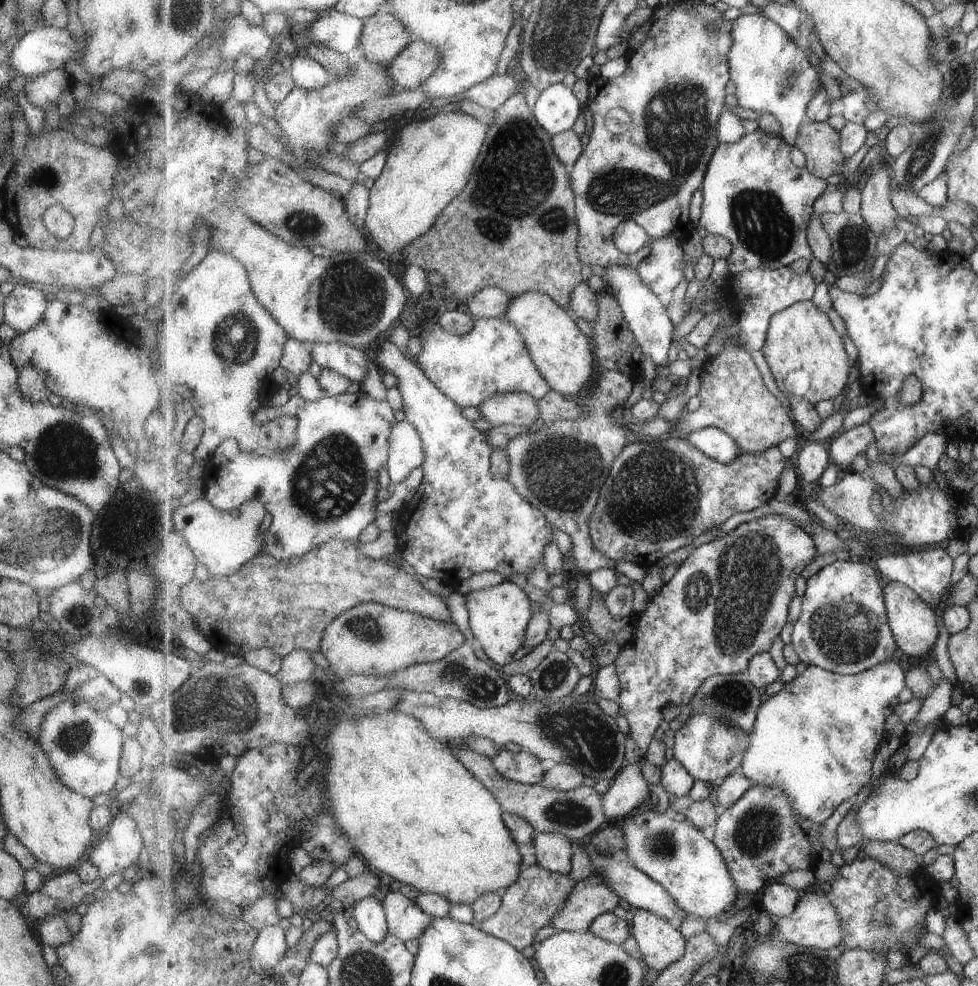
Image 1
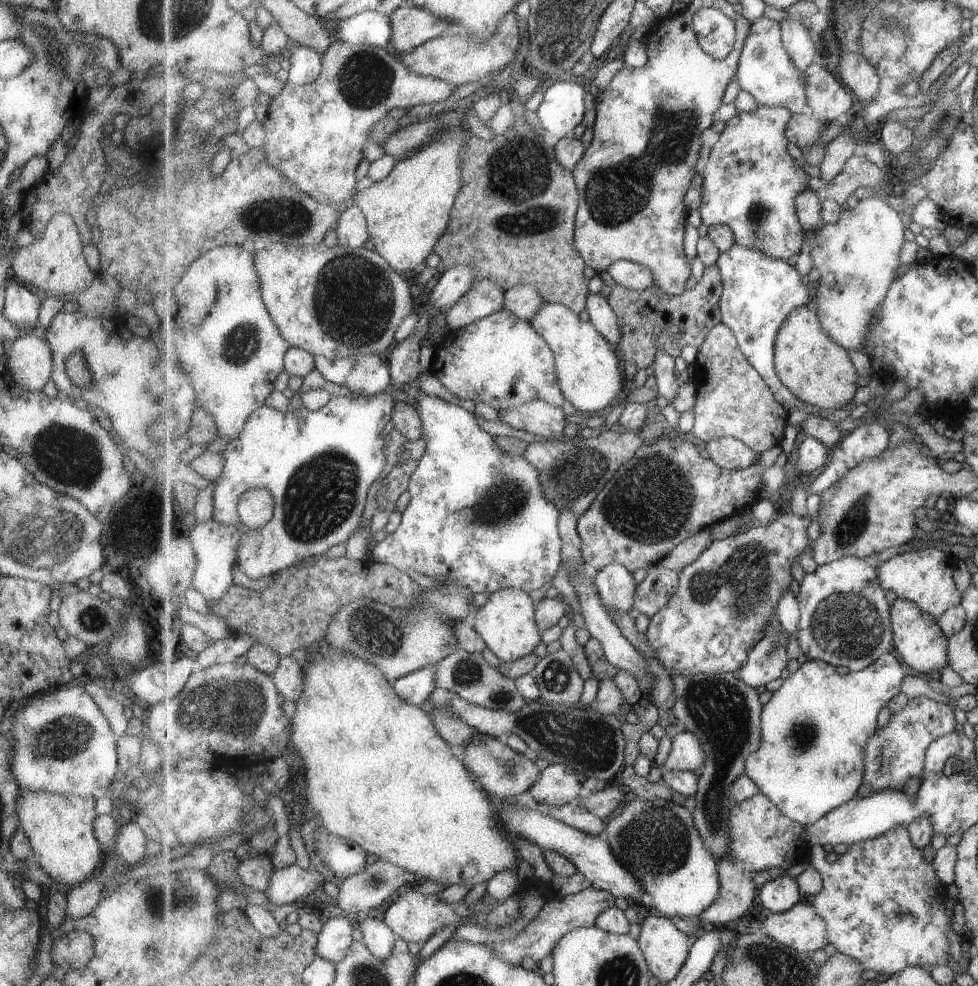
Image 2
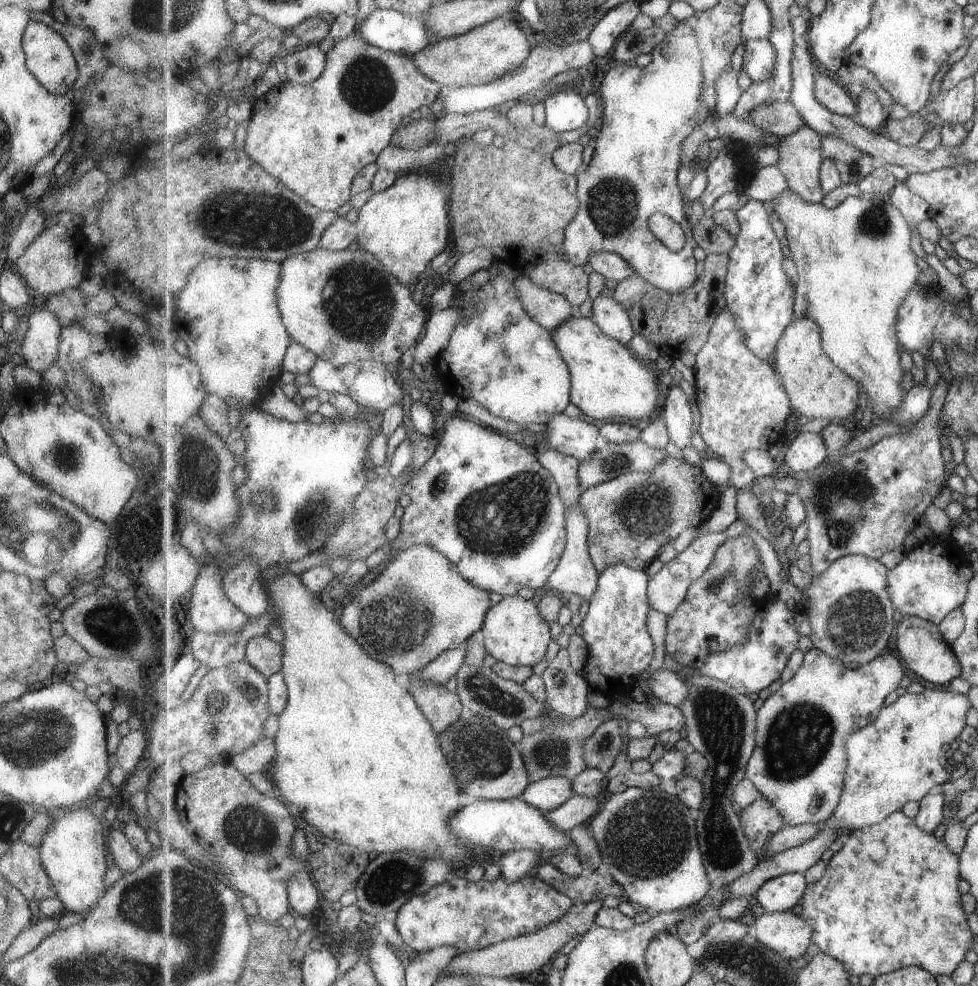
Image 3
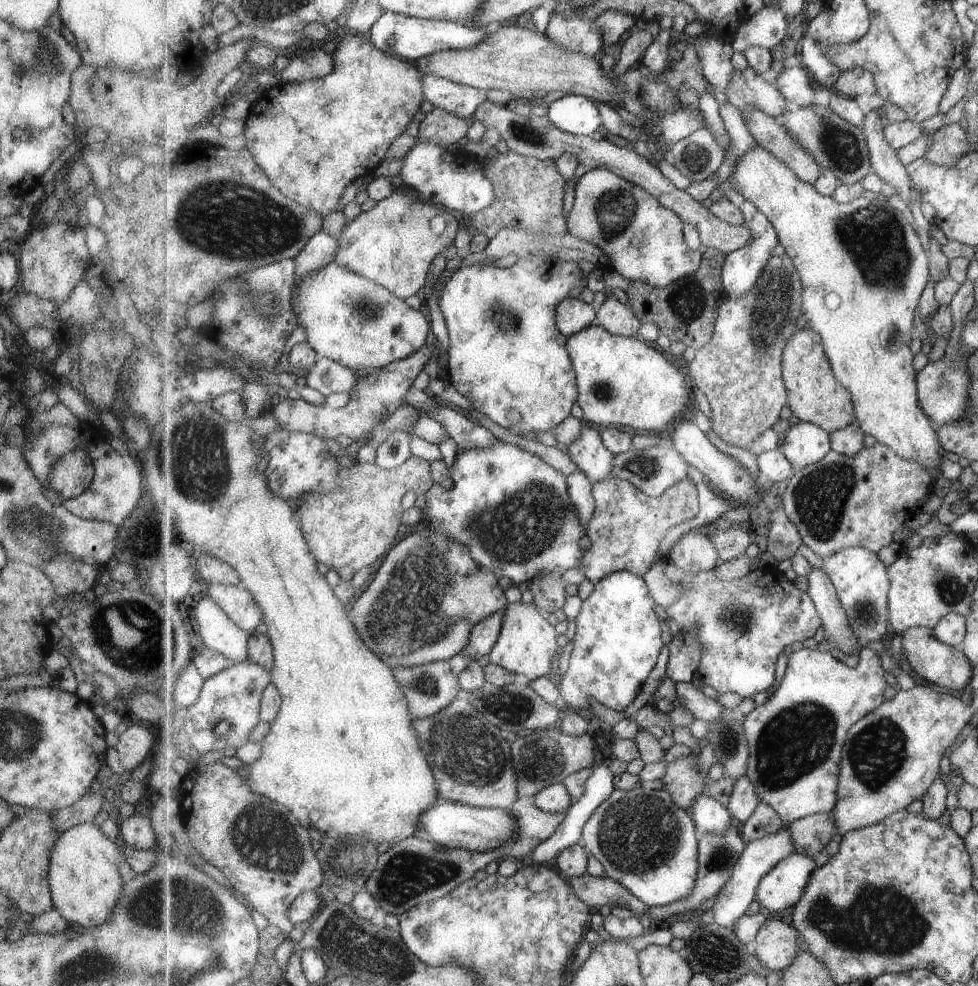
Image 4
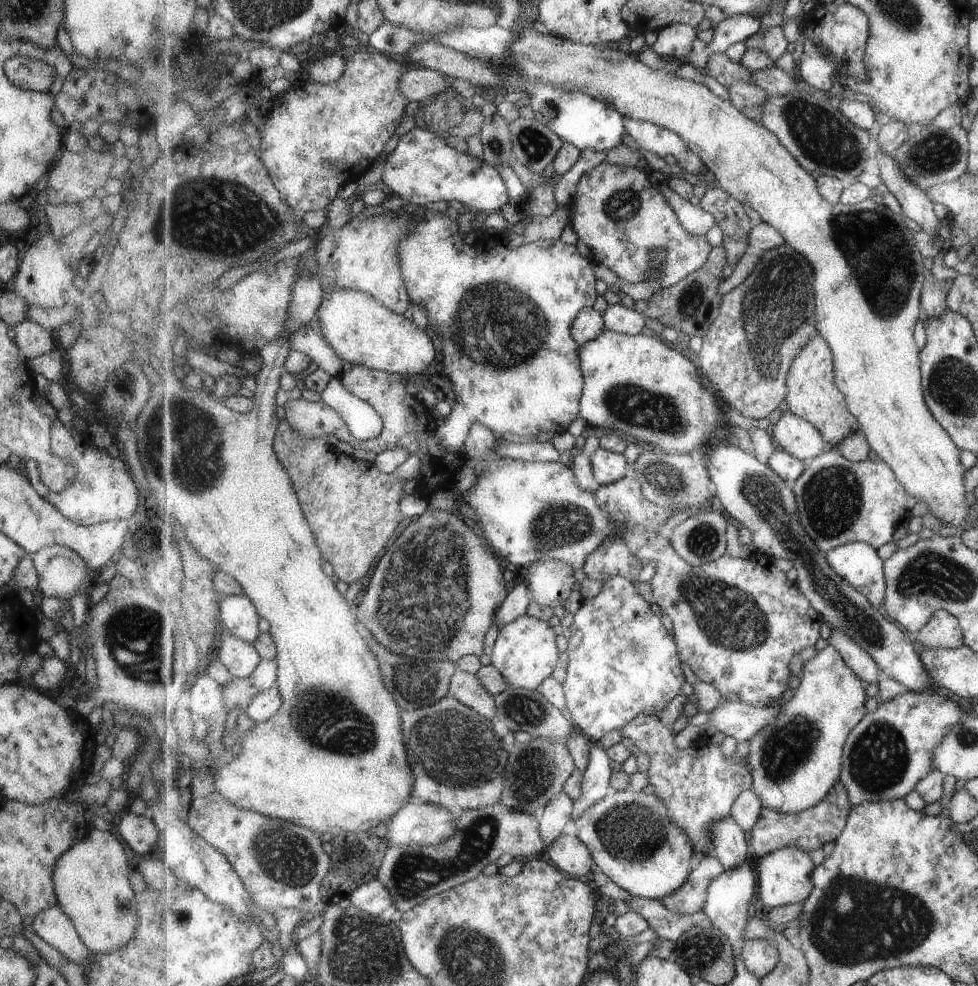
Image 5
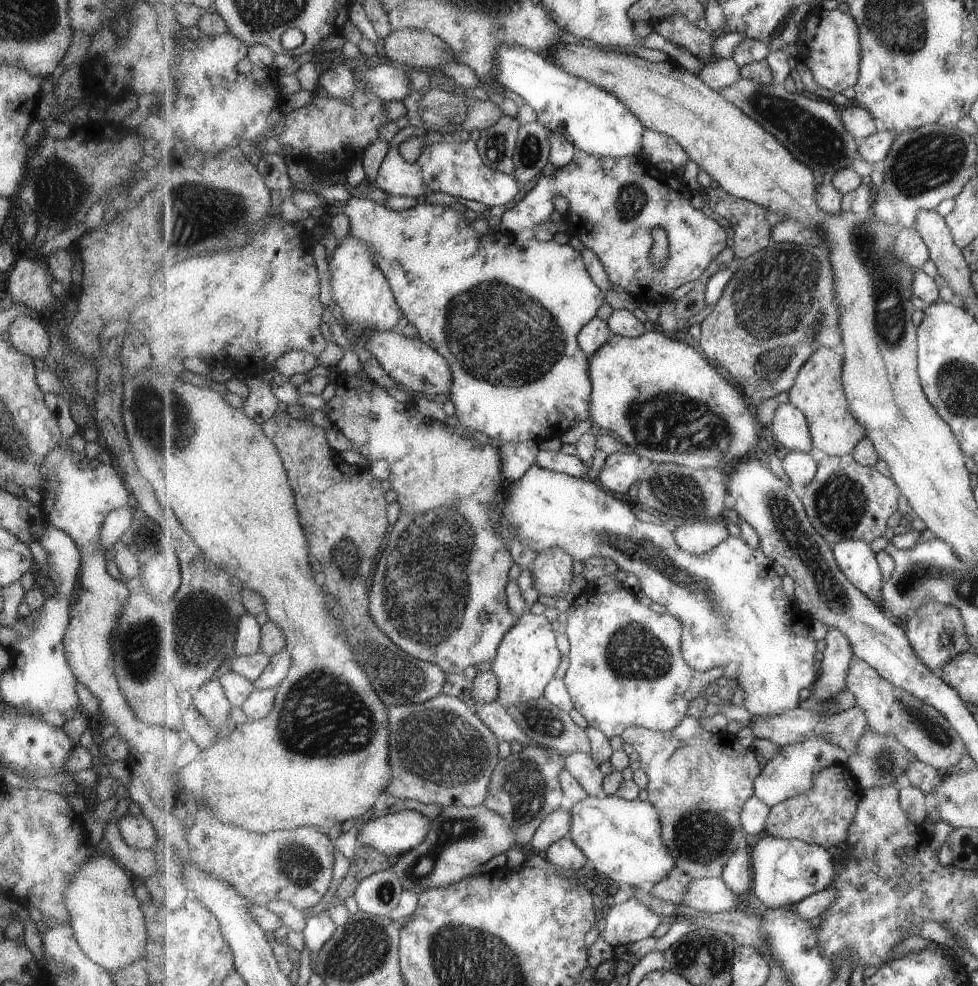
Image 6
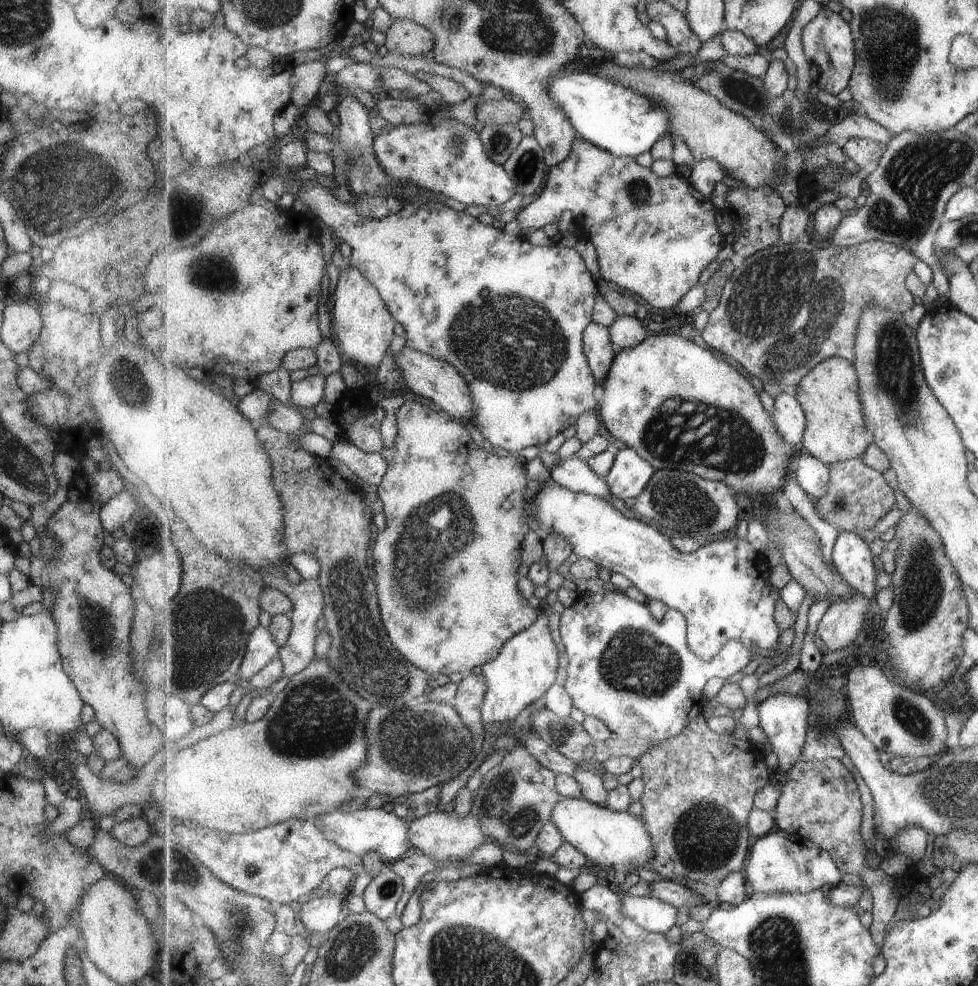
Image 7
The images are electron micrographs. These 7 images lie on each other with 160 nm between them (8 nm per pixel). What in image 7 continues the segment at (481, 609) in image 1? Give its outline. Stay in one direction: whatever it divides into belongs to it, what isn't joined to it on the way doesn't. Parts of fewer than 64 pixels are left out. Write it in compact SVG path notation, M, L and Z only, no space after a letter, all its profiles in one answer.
M540 610L538 619L531 627L518 632L503 646L495 660L482 666L488 689L482 706L484 724L511 722L515 720L527 706L545 696L545 692L557 682L559 670L559 648L551 636L549 621L551 613Z

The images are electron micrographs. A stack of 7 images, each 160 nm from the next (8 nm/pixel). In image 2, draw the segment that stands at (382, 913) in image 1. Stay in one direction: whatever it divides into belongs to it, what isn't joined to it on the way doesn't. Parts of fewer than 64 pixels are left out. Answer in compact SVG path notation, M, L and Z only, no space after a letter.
M361 916L356 919L356 926L361 930L363 940L381 960L390 959L393 952L393 946L399 936L385 922L385 919Z

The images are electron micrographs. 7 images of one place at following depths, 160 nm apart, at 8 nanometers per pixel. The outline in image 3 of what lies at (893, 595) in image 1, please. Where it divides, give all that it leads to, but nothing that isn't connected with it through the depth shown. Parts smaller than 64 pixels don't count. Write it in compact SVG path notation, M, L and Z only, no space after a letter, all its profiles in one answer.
M898 616L896 649L907 668L931 684L949 684L962 676L962 666L938 625L918 616Z

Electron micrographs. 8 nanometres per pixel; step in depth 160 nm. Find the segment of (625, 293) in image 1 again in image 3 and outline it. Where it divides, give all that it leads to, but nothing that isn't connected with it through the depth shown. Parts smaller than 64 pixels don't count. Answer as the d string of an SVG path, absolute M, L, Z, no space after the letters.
M678 386L668 390L661 415L666 420L672 442L679 448L691 446L691 430L695 427L693 406L687 400L687 394Z

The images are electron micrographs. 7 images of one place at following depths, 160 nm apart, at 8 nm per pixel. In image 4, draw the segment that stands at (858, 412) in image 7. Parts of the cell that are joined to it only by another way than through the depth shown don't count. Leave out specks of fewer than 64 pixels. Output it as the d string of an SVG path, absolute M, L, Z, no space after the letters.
M811 329L795 332L785 348L783 371L788 391L788 405L794 421L810 421L831 436L832 451L845 456L856 456L865 446L865 433L856 423L851 392L835 377L823 340Z

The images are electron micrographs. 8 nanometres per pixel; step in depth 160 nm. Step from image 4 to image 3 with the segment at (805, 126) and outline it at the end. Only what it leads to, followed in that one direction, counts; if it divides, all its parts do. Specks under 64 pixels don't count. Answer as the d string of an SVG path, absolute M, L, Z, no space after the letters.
M824 137L823 154L825 159L833 159L839 167L843 184L859 184L876 168L873 157L865 154L855 145L840 141L833 137Z

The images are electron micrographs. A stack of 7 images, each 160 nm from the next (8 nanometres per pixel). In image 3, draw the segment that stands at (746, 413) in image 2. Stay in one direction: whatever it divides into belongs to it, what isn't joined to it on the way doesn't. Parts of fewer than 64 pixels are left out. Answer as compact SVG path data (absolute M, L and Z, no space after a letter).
M725 310L715 321L707 344L696 354L693 372L700 413L700 437L711 455L731 466L728 485L748 490L755 482L756 474L742 458L744 452L771 450L771 446L781 441L791 418L792 404L773 361L755 356L745 344L745 337L732 315Z

